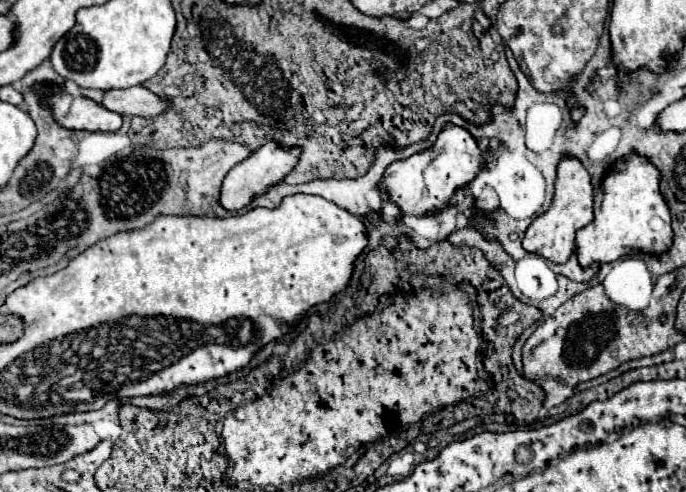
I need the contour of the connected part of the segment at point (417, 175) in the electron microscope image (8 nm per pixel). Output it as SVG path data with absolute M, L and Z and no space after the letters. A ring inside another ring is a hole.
M448 123L442 127L436 143L430 149L414 153L408 159L394 161L386 167L382 175L386 199L398 207L398 221L404 217L424 217L432 211L448 207L456 191L466 187L480 173L480 163L480 143L464 127Z

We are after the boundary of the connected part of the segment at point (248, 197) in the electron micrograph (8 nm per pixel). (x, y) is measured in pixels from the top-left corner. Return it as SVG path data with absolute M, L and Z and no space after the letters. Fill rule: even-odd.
M268 141L266 145L262 145L260 149L256 149L248 159L244 159L242 163L234 165L232 171L226 175L224 185L222 185L222 197L220 203L228 209L228 211L238 211L244 205L248 205L252 201L254 195L262 195L266 193L266 189L278 181L282 181L298 163L302 149L300 147L280 147L276 141Z

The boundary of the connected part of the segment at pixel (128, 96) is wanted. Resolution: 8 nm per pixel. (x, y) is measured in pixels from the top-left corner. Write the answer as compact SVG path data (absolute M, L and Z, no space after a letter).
M142 85L128 87L128 89L110 89L102 97L102 107L116 111L120 115L140 115L140 117L154 117L162 113L168 103L156 97Z

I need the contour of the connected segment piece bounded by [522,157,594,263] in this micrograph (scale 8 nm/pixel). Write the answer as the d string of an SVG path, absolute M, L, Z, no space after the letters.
M566 157L558 165L558 179L556 179L556 195L550 209L538 215L526 231L522 247L528 253L536 253L552 263L566 263L574 253L574 235L578 229L586 227L592 221L592 203L594 203L594 187L590 183L590 175L584 165L574 159Z

